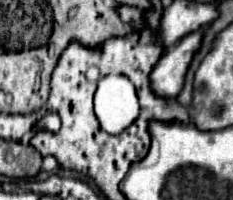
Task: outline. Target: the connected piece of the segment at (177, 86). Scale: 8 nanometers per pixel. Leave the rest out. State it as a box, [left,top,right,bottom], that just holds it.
[150,29,204,97]

